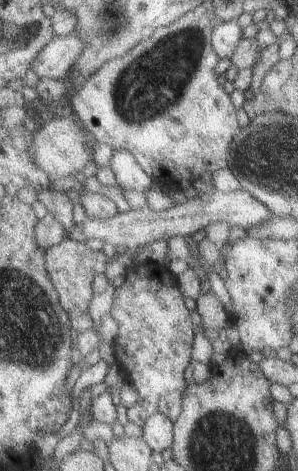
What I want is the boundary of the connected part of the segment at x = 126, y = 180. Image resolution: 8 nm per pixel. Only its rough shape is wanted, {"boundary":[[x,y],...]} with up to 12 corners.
{"boundary":[[113,150],[111,166],[120,189],[145,194],[153,186],[138,160]]}

